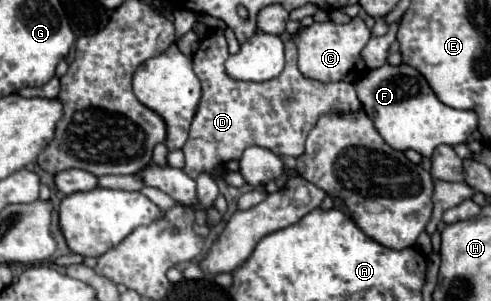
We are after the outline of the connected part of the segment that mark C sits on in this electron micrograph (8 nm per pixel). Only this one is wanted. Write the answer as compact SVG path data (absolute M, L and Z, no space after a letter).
M360 16L352 18L348 24L334 24L334 22L314 22L312 26L304 28L294 36L294 42L298 46L298 66L300 72L306 78L318 80L318 82L356 82L358 76L366 70L366 64L360 58L362 48L370 40L370 30L366 28L364 20Z

